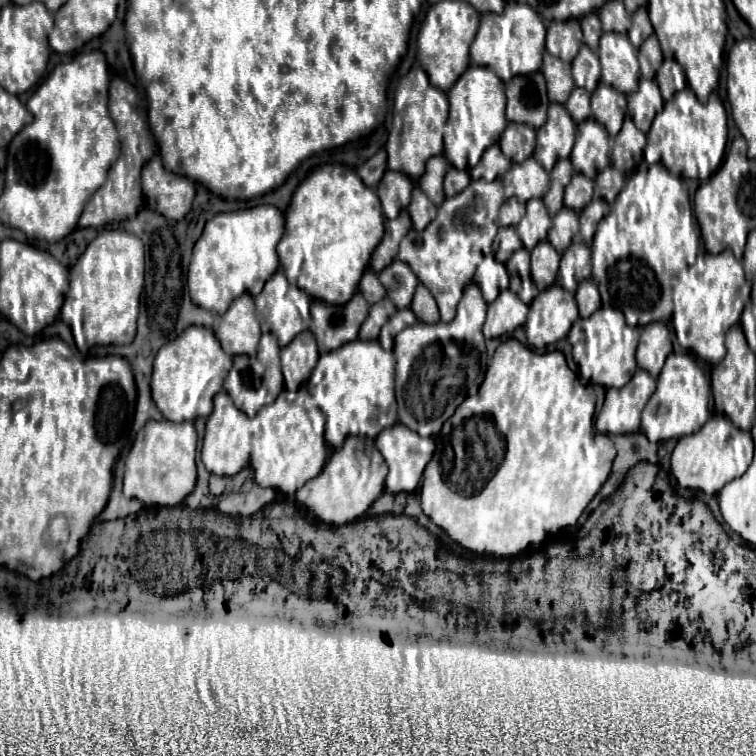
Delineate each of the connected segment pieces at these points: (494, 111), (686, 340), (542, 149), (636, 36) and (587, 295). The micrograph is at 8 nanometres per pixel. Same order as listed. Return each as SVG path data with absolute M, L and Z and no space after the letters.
M470 65L462 77L454 83L454 87L448 91L450 101L450 117L444 125L444 157L450 161L452 167L458 167L462 171L468 171L474 167L484 149L498 143L502 131L506 129L506 95L504 95L504 83L490 71L488 67Z
M732 251L698 255L696 263L674 279L672 325L678 343L712 365L720 363L722 355L726 355L724 335L734 323L740 321L750 294L751 284L745 278L742 263L732 255Z
M550 103L546 123L536 131L538 145L534 151L534 159L546 167L550 173L558 159L568 159L574 145L576 123L570 119L568 111L560 103Z
M640 7L632 15L632 27L628 31L628 37L630 37L634 47L640 47L652 33L654 33L654 29L652 29L652 23L648 19L648 11L646 11L646 7Z
M592 279L588 281L582 281L578 285L578 291L576 291L576 303L578 303L578 311L580 311L580 317L586 319L590 317L598 307L600 307L600 295L598 295L598 287Z

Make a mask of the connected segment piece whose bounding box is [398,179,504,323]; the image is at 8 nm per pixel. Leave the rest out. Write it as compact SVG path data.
M501 179L492 182L472 180L462 193L446 199L438 207L436 219L424 231L410 229L400 243L398 259L408 263L410 269L418 275L420 283L430 289L438 303L442 321L446 323L454 319L462 291L468 281L472 281L474 267L478 267L485 257L484 252L492 252L494 237L500 229L498 215L503 203Z

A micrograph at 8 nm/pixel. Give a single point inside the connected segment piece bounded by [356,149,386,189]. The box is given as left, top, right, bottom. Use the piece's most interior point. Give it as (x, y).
(371, 172)

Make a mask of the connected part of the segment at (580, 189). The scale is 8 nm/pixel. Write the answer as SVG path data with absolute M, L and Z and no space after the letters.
M576 173L574 179L568 183L566 193L564 193L564 205L568 209L574 209L576 213L580 213L592 199L592 179L586 179L582 173Z

